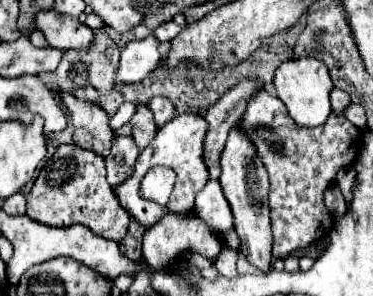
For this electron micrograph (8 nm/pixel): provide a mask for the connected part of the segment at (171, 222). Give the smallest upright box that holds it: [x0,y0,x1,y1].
[142,212,222,270]

